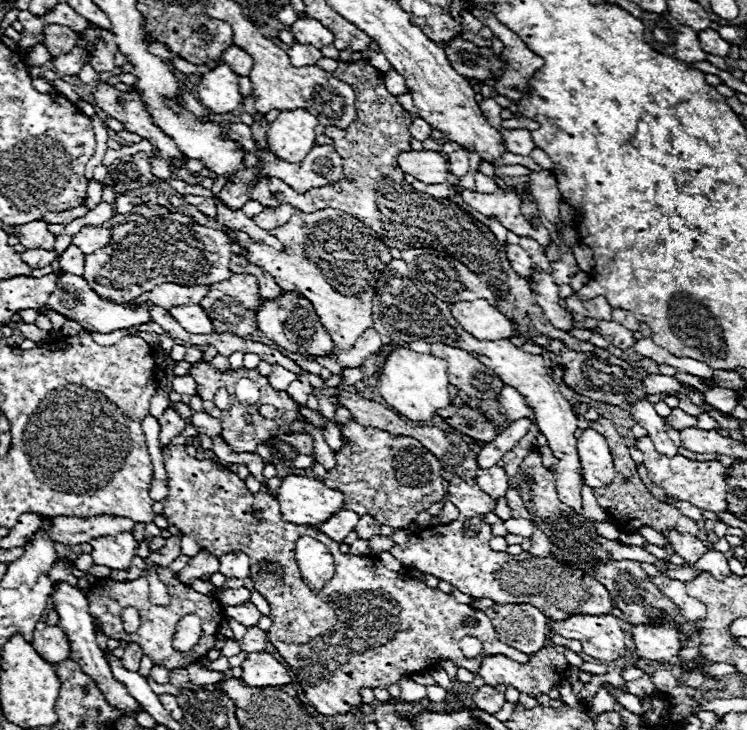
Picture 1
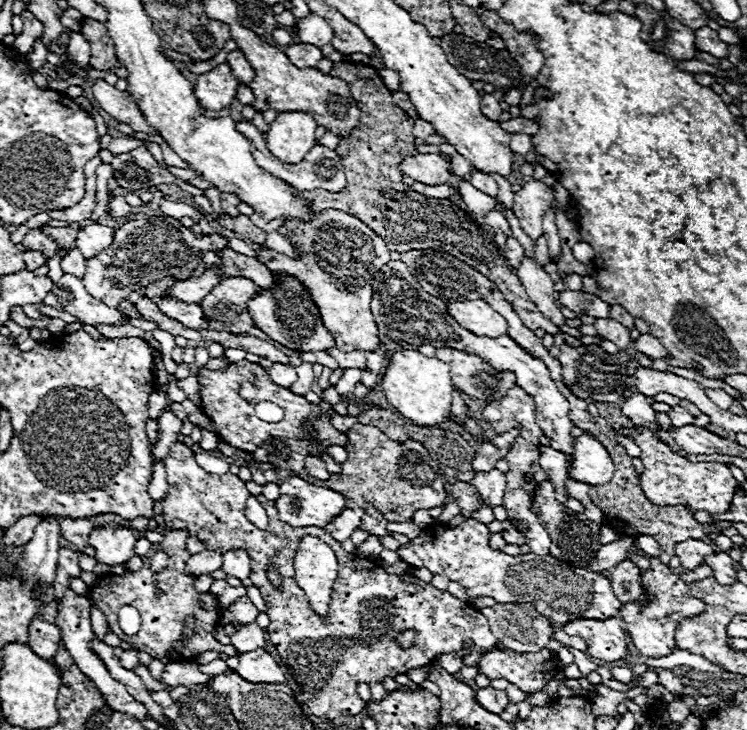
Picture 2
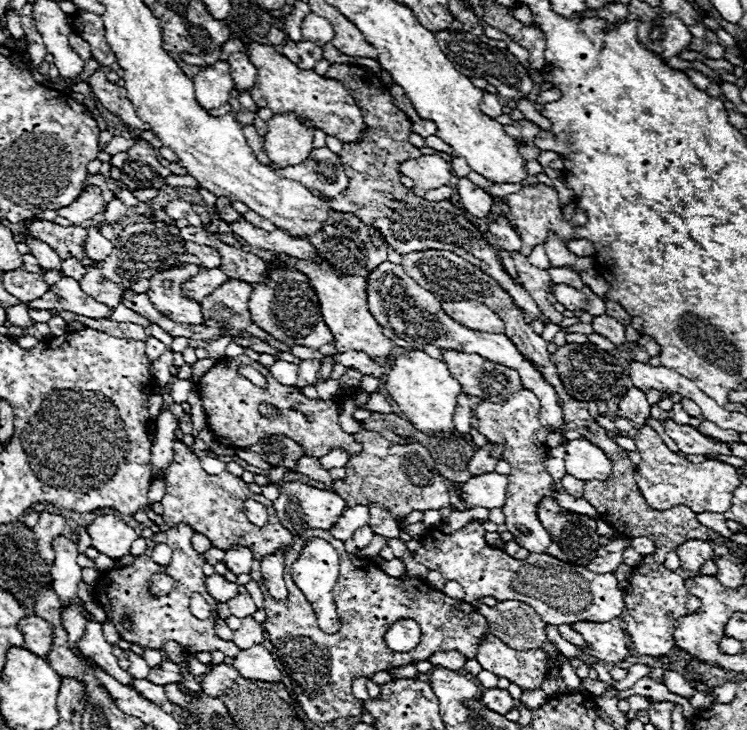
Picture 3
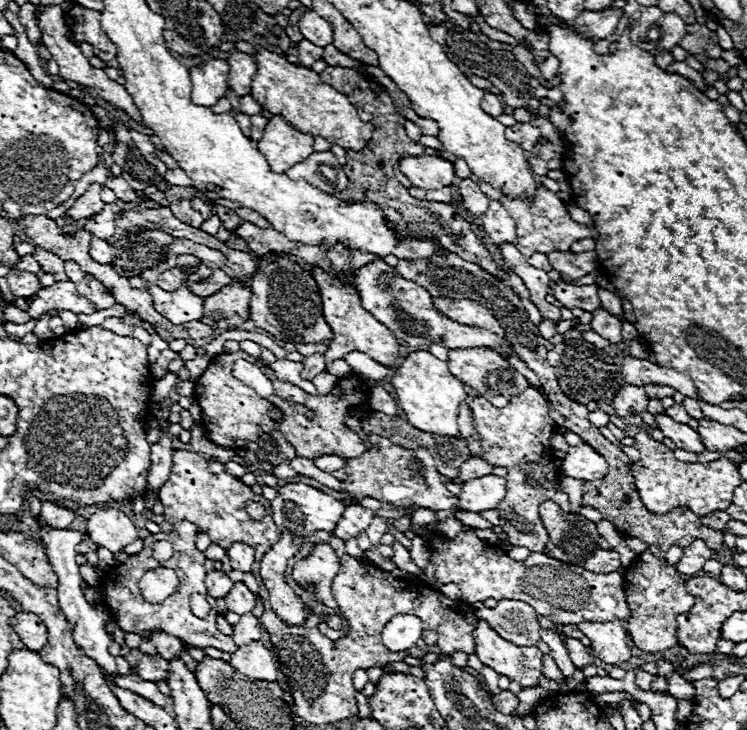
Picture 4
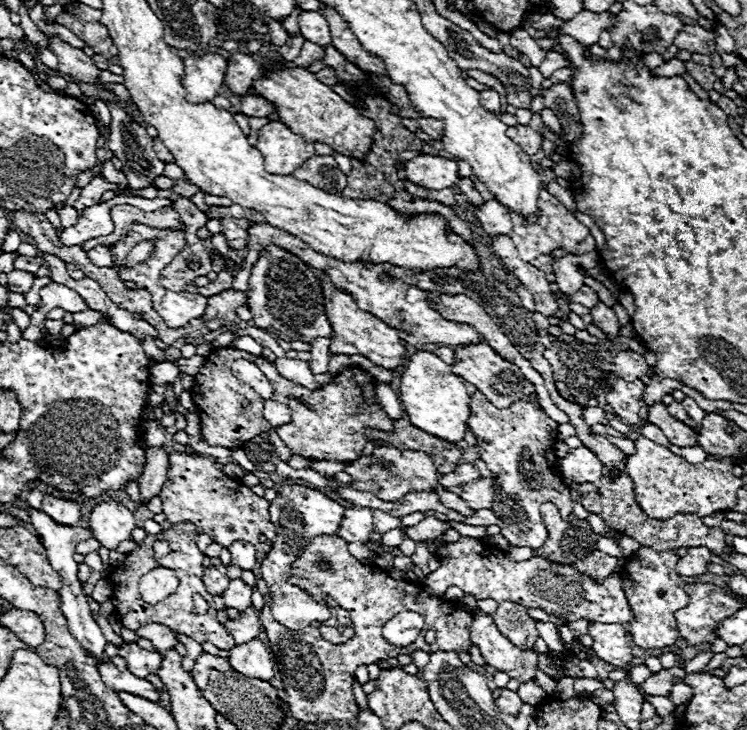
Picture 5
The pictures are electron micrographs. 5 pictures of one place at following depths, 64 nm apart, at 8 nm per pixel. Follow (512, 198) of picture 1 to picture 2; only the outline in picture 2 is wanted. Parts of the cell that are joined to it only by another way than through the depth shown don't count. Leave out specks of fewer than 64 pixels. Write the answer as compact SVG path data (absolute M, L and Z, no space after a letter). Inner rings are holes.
M460 180L458 192L460 192L460 196L462 196L462 202L468 206L468 210L474 212L474 214L478 214L478 216L486 216L486 214L488 214L490 210L494 210L494 208L496 208L496 210L502 210L500 204L498 204L492 196L476 190L476 188L474 188L470 182L466 182L466 180ZM542 236L540 240L536 241L536 250L535 250L535 257L533 261L538 264L538 266L546 266L550 260L546 258L546 252L548 252L548 248L546 248L546 238Z

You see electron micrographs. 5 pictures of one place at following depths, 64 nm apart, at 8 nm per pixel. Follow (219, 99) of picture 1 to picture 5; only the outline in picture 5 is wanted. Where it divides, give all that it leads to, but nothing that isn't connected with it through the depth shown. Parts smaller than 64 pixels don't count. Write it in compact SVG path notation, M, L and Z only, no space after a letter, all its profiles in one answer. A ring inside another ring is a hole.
M208 52L202 56L190 54L182 62L184 62L182 86L186 88L186 100L194 104L214 100L214 96L218 96L220 86L224 84L224 74L228 68L226 60L216 52Z

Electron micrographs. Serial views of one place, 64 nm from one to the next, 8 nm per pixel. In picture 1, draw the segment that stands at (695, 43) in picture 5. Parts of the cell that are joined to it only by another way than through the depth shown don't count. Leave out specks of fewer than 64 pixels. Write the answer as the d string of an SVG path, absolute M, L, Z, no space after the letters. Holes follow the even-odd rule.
M702 30L698 32L698 40L702 44L702 50L704 52L710 52L710 54L716 54L716 56L728 56L728 50L730 50L730 42L722 40L720 34L716 30Z

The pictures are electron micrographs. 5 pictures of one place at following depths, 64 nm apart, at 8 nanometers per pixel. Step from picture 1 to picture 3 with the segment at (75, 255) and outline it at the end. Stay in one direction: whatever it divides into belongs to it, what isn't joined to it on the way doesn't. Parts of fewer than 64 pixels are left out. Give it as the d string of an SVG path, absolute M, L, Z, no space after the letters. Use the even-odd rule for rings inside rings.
M68 258L68 260L62 260L62 272L64 276L80 280L86 274L86 268L76 258Z

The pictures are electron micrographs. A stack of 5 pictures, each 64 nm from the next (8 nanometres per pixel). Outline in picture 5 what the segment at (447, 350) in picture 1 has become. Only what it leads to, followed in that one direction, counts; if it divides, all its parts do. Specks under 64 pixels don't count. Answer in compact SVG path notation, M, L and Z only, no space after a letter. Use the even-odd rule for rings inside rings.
M474 344L456 350L456 364L452 364L452 370L466 382L478 386L486 400L490 400L496 408L510 408L516 400L526 400L530 394L536 392L534 384L522 374L522 370L516 364L502 360L498 354L494 354L488 344Z

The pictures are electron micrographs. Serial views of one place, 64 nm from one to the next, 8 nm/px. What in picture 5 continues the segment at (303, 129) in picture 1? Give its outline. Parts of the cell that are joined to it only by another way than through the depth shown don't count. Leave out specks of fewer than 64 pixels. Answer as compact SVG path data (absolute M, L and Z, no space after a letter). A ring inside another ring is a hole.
M268 122L258 130L256 148L266 160L266 170L274 174L292 174L304 160L314 156L314 144L306 144L282 122Z

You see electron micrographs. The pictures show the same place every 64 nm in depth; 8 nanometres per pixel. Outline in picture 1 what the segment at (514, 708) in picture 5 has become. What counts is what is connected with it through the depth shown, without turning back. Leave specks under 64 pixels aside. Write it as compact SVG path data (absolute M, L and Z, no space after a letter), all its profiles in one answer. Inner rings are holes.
M482 686L478 688L474 694L472 694L472 702L476 708L484 710L484 712L490 712L490 714L496 714L502 710L506 698L502 692L498 692L494 686Z

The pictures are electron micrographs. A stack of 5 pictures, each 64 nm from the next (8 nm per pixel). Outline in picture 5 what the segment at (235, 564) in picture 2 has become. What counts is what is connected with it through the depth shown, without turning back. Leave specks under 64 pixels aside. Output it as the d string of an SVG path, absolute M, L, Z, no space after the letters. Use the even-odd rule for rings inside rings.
M236 540L228 550L230 550L232 562L236 566L240 566L242 570L252 570L254 568L254 564L256 564L256 548L250 542Z

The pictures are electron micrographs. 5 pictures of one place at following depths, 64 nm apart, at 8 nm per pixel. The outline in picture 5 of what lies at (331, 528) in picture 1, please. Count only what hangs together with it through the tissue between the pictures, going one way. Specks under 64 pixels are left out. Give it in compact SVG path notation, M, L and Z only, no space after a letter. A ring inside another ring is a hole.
M352 506L346 508L346 516L342 518L342 528L336 532L340 538L346 542L372 542L370 532L374 528L372 522L372 510L370 508L360 508Z

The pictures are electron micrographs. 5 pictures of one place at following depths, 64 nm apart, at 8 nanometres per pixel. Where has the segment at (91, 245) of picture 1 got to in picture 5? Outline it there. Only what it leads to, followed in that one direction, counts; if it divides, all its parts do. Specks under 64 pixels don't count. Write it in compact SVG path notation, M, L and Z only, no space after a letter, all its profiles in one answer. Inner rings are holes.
M96 246L94 250L90 250L88 252L88 256L90 256L90 260L94 262L94 264L102 264L102 266L114 266L114 256L112 256L112 252L110 252L110 248L108 246Z

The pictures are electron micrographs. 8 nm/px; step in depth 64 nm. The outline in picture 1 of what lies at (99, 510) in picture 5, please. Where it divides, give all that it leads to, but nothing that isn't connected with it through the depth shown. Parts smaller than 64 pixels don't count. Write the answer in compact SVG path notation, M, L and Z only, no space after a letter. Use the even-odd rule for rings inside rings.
M122 532L122 536L100 536L98 540L90 540L94 564L128 570L136 554L136 544L138 542L130 532Z

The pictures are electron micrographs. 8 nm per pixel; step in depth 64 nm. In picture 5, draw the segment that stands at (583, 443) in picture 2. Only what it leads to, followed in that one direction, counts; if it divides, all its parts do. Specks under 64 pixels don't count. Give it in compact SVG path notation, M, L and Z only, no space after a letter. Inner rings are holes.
M584 446L574 448L564 458L560 458L560 470L566 480L572 480L576 484L602 478L602 462Z

